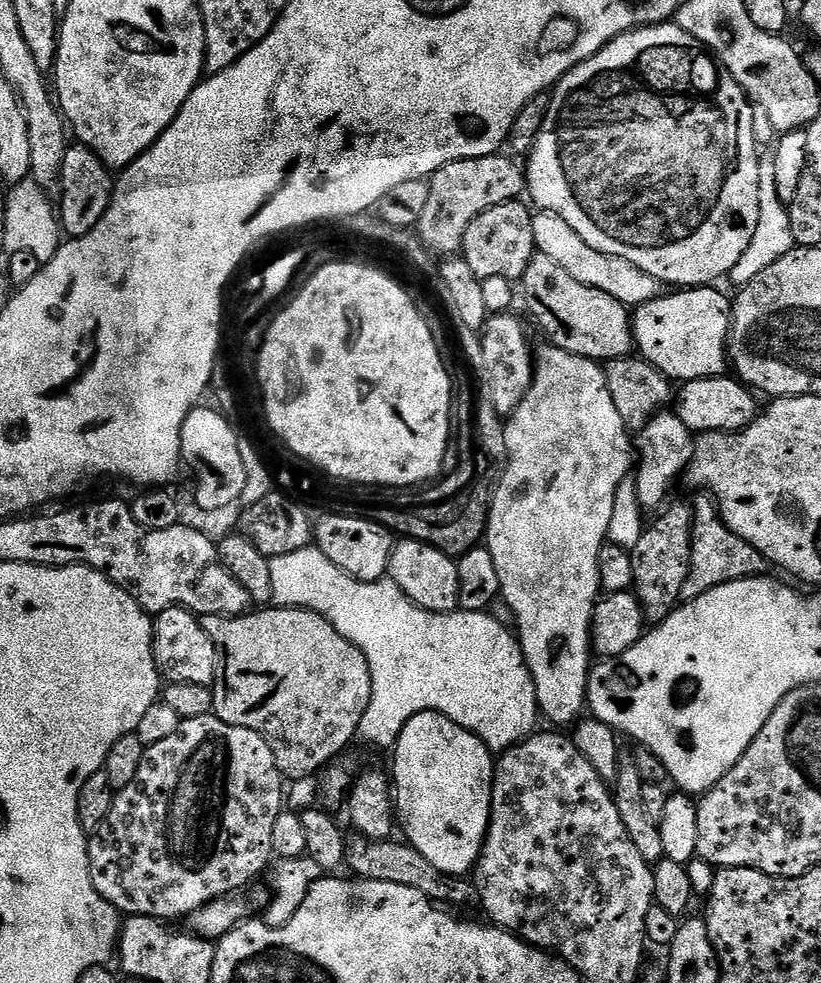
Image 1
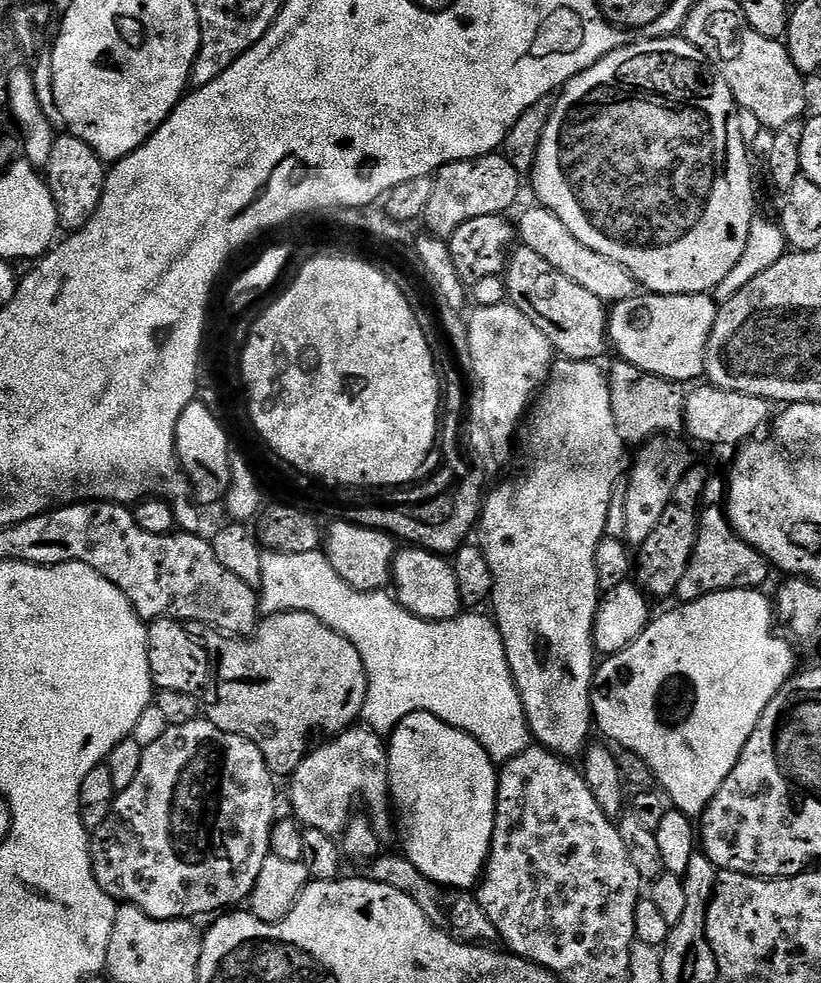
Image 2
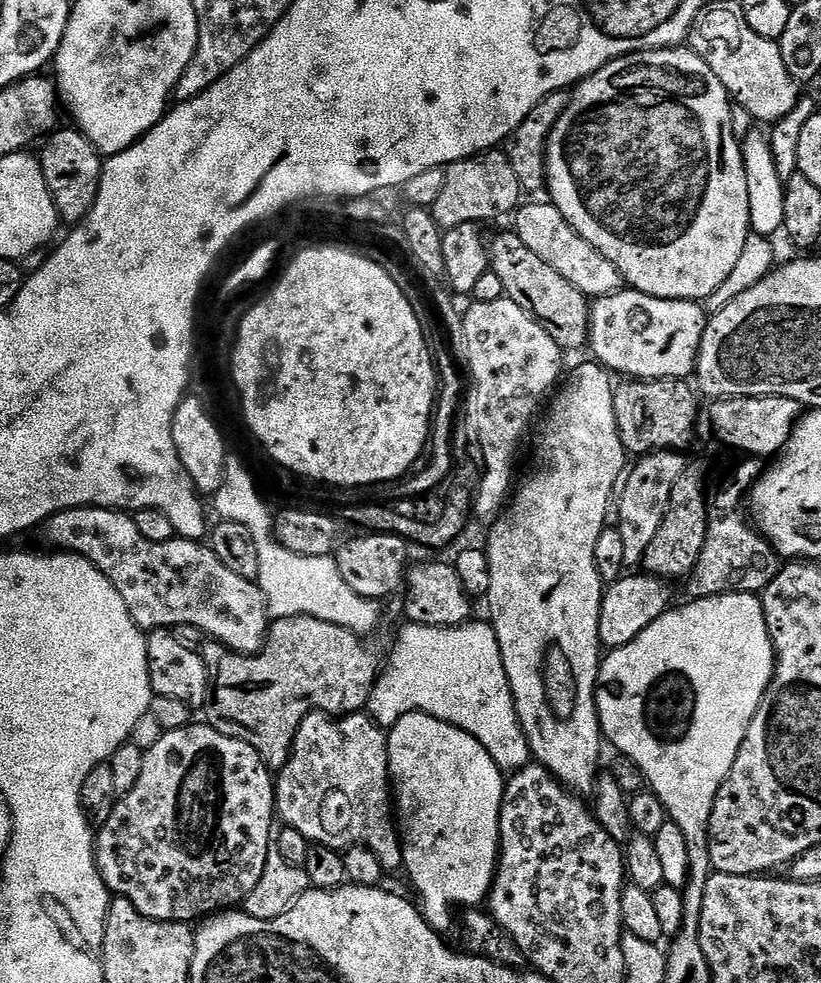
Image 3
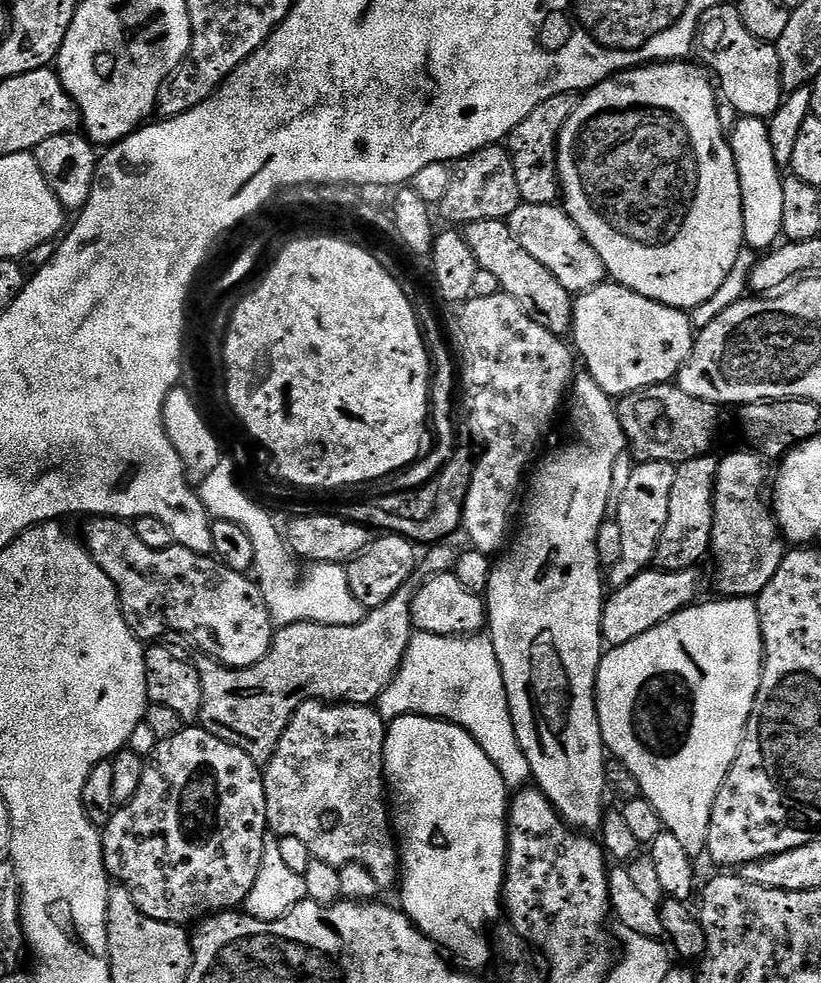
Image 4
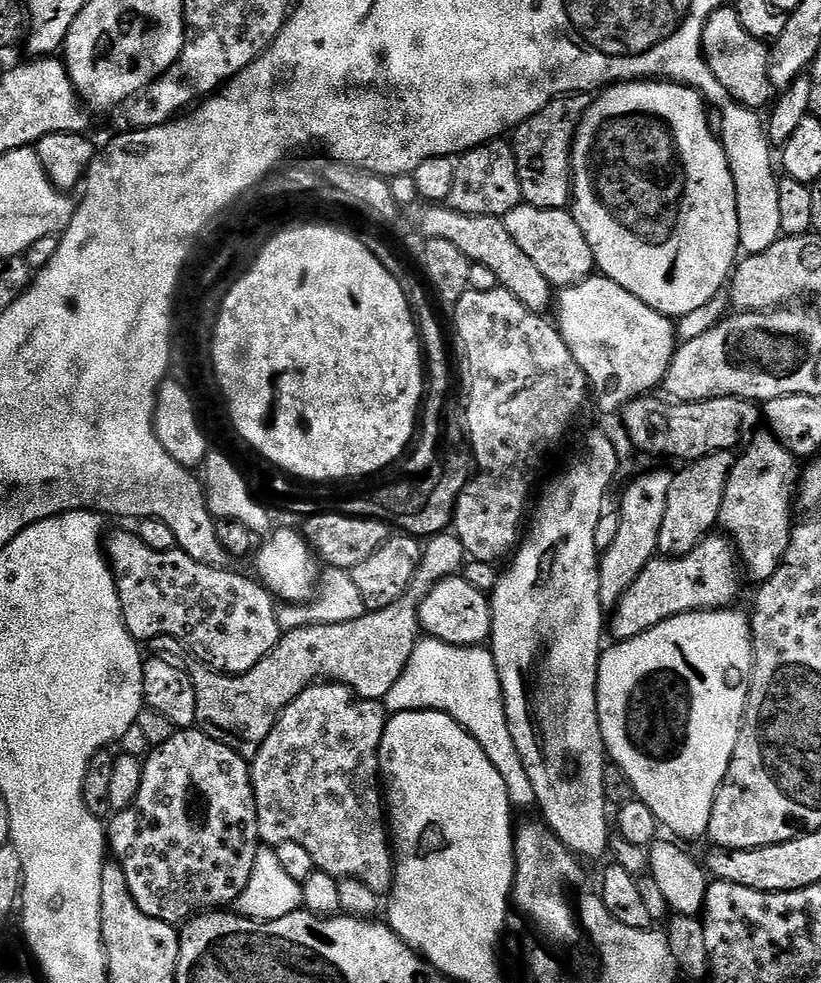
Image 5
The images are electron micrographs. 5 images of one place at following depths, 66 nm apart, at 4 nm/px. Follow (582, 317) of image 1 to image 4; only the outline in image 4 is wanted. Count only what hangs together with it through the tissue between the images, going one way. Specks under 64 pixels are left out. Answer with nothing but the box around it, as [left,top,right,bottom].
[462,221,573,338]

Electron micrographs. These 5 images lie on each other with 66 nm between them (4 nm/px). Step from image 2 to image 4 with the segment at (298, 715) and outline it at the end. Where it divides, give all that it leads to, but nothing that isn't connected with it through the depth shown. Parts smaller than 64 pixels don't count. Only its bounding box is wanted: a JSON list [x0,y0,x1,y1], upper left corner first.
[195,583,414,766]

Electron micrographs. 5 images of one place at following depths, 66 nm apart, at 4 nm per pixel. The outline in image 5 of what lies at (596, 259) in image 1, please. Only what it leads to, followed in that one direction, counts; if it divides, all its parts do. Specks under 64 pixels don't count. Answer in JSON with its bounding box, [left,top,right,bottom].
[502,202,597,289]

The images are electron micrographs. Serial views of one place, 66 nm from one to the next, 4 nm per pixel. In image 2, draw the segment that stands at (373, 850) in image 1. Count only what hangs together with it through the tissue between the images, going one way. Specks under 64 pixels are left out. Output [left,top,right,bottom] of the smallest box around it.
[367,853,500,945]

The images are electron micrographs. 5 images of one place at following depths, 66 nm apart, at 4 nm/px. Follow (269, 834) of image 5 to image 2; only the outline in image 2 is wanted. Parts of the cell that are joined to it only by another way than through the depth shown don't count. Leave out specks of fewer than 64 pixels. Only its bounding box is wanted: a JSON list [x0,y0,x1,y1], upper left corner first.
[290,726,394,837]

